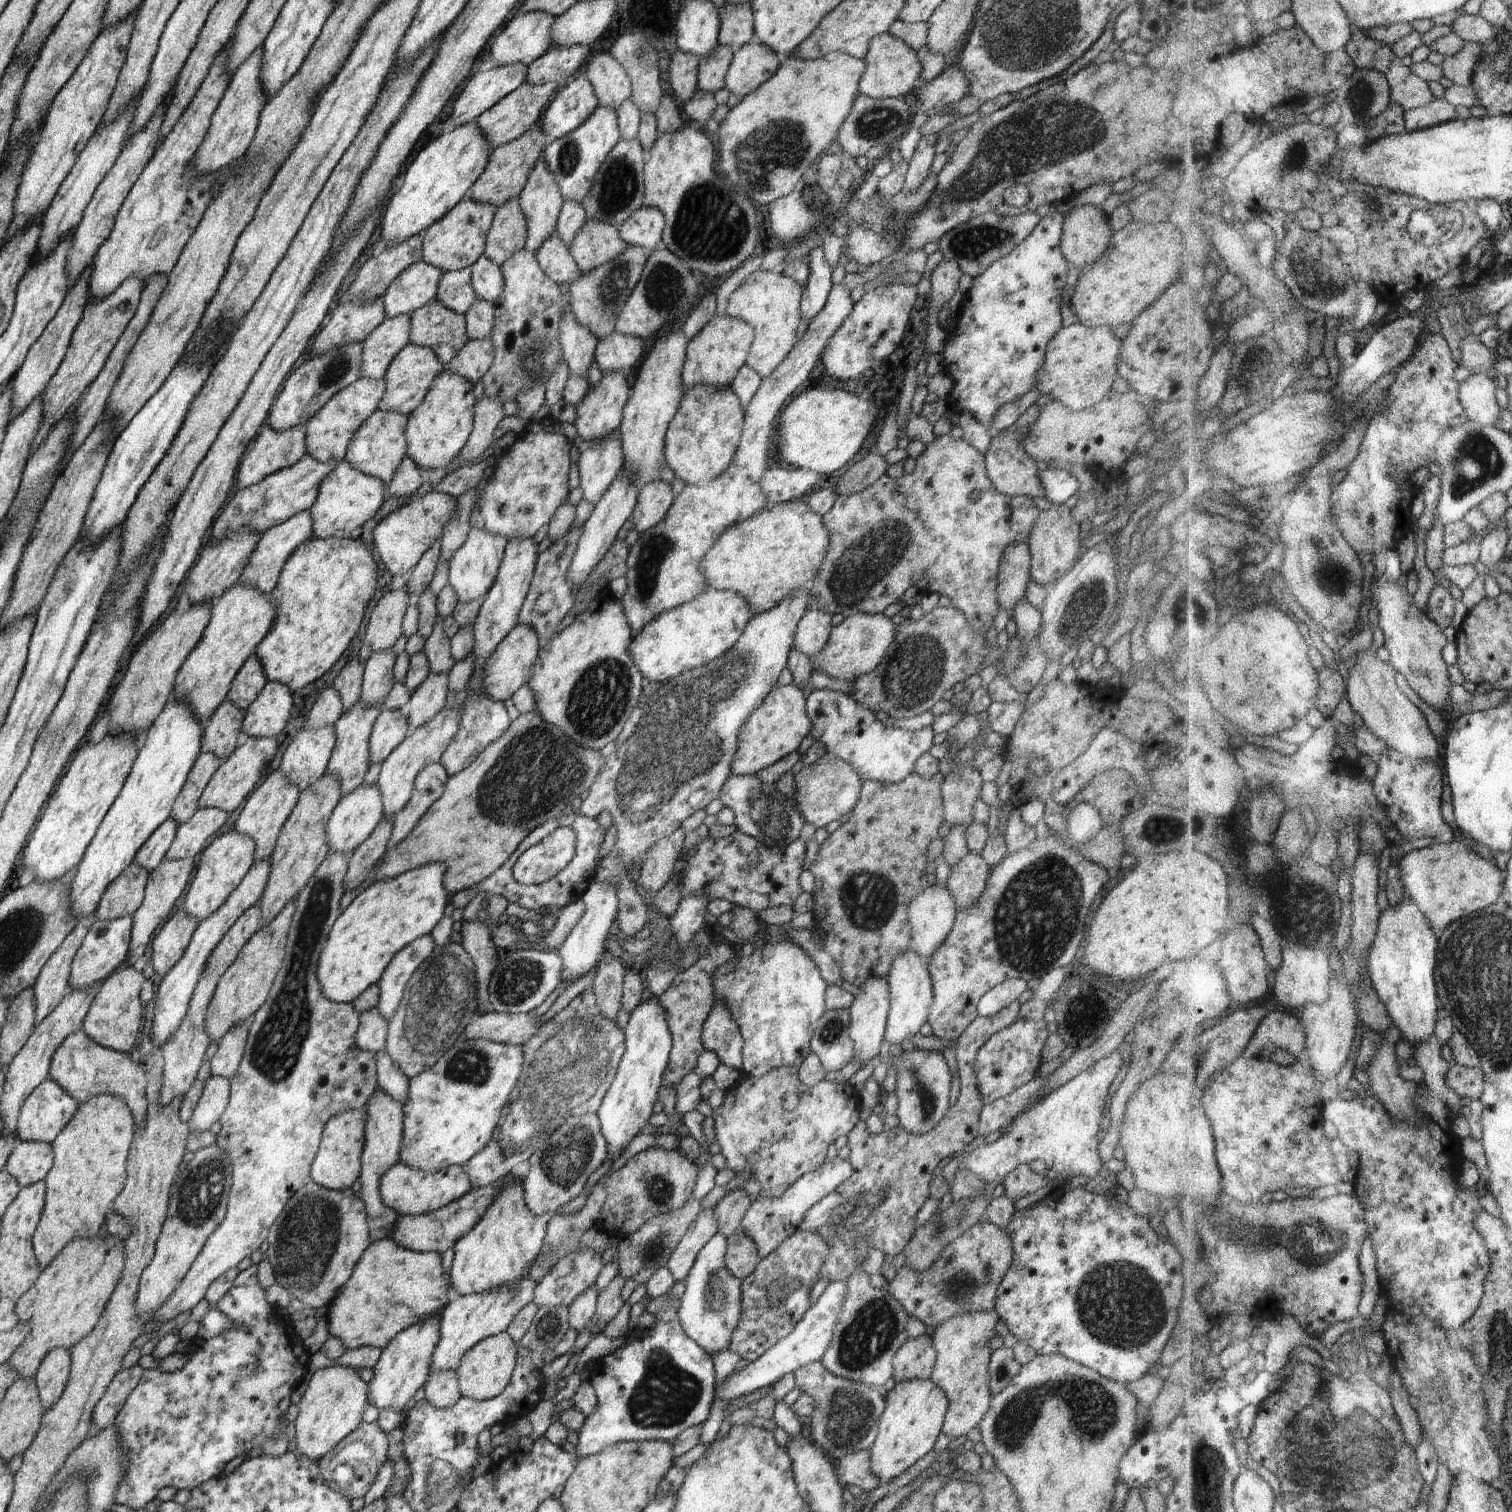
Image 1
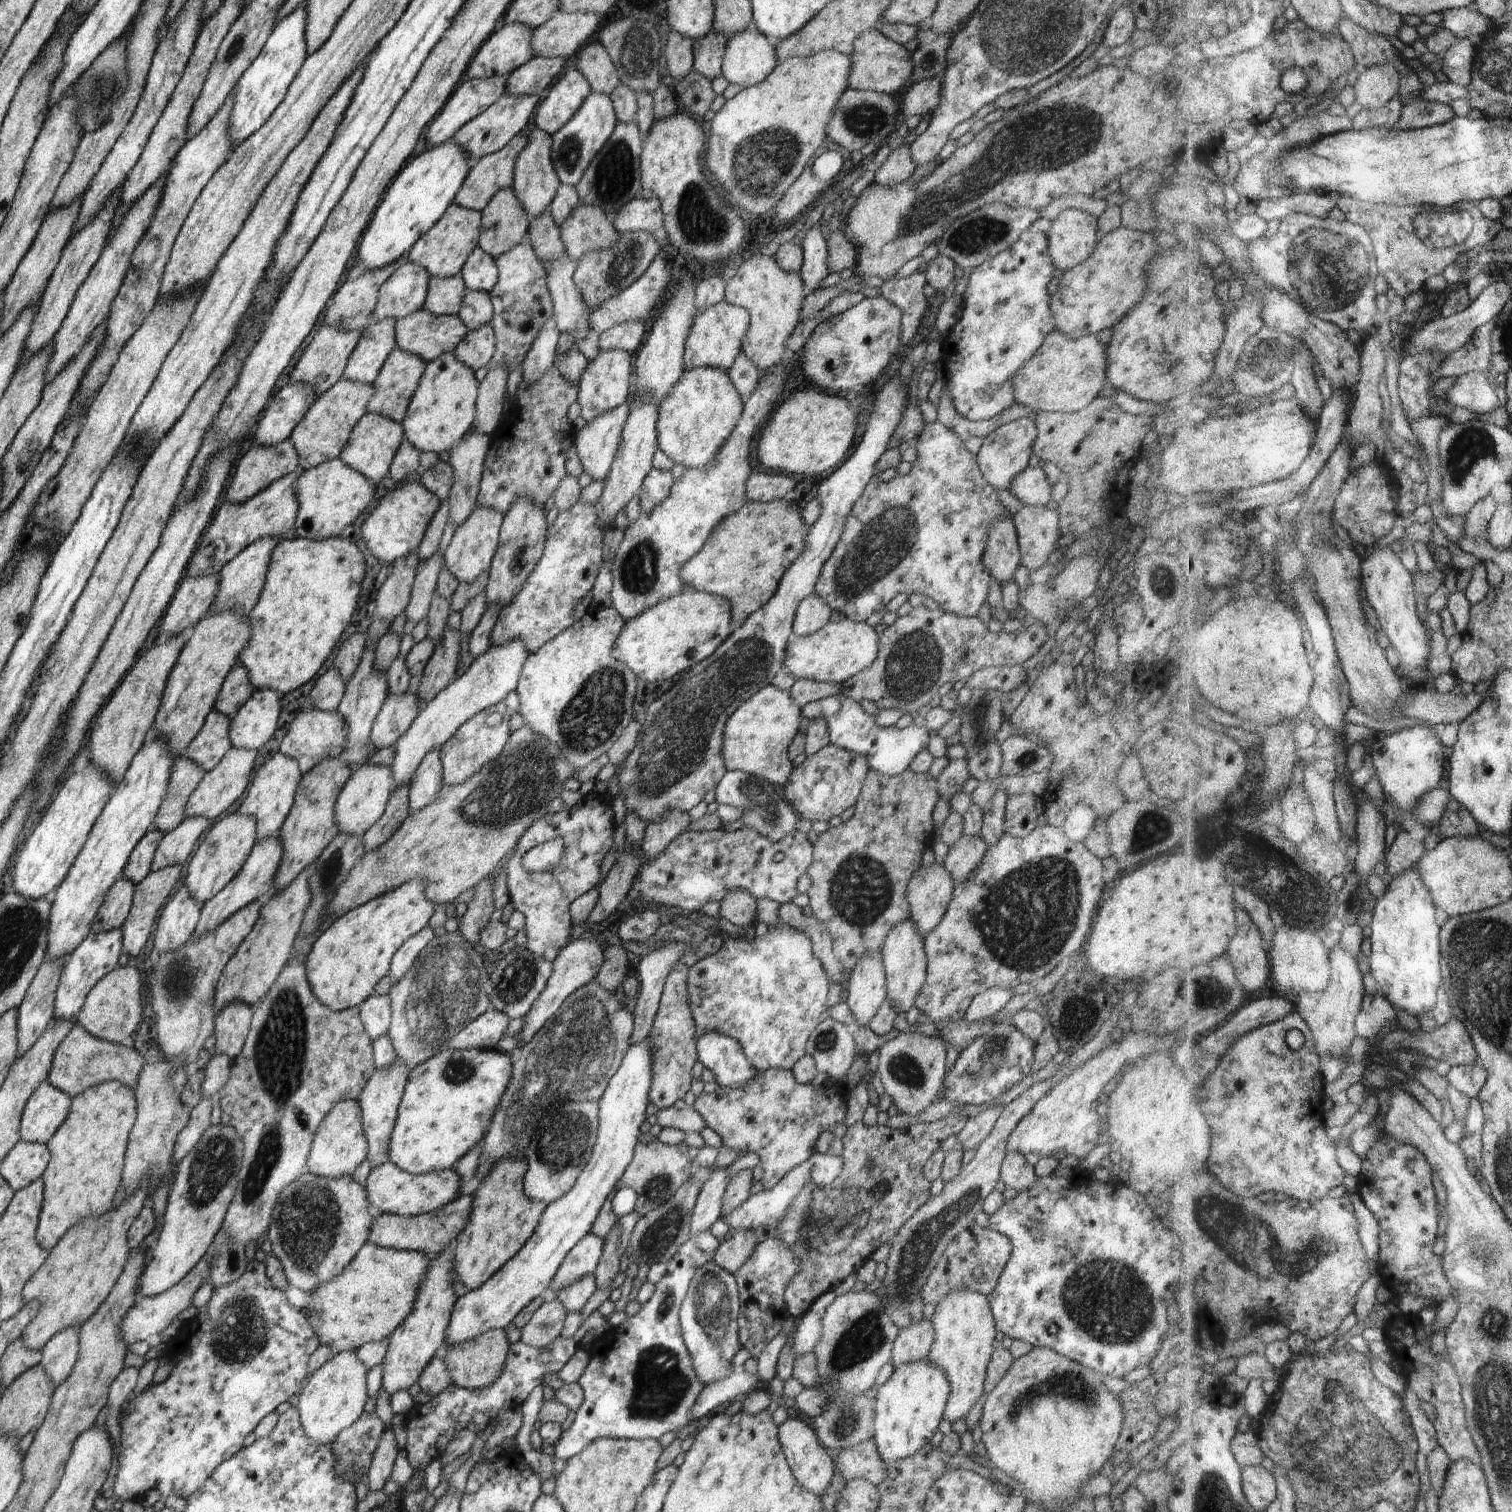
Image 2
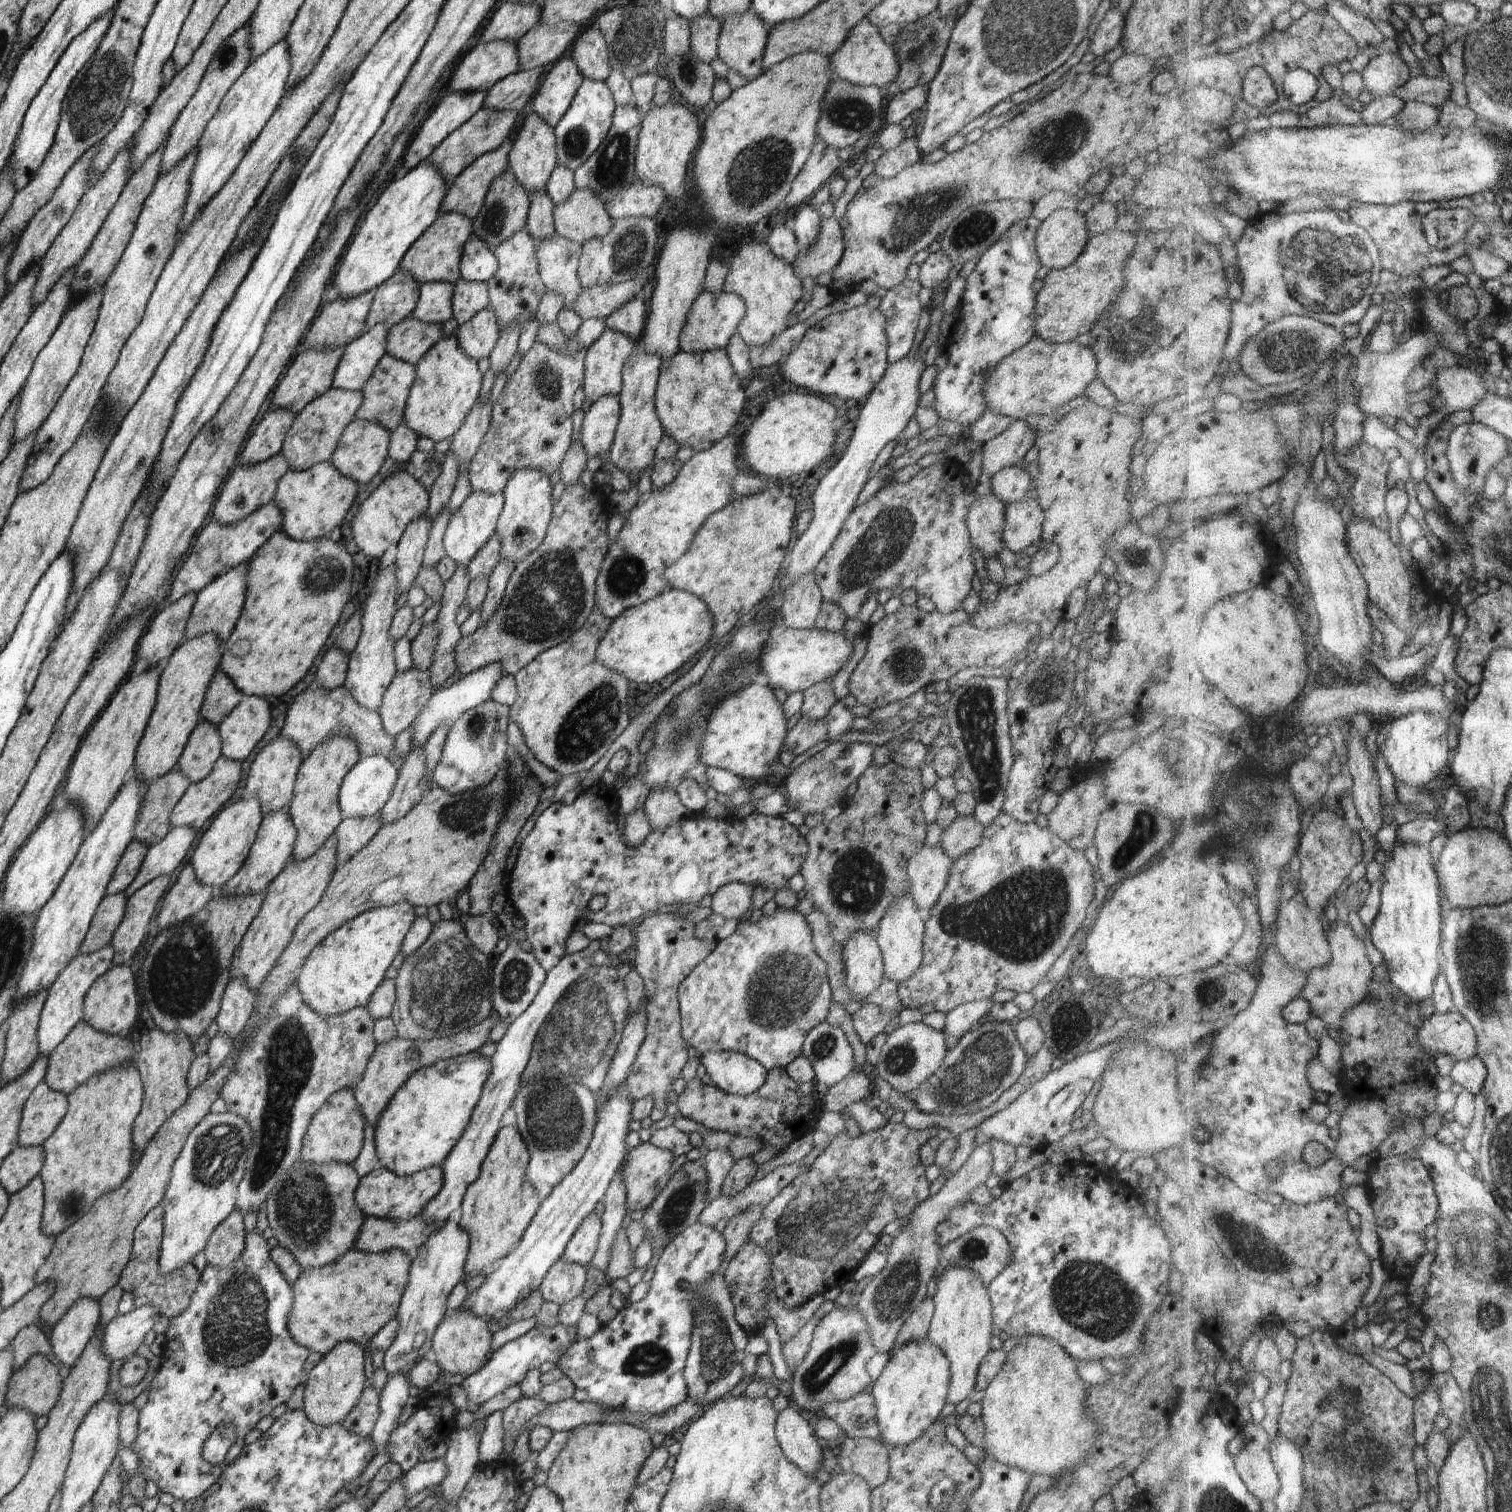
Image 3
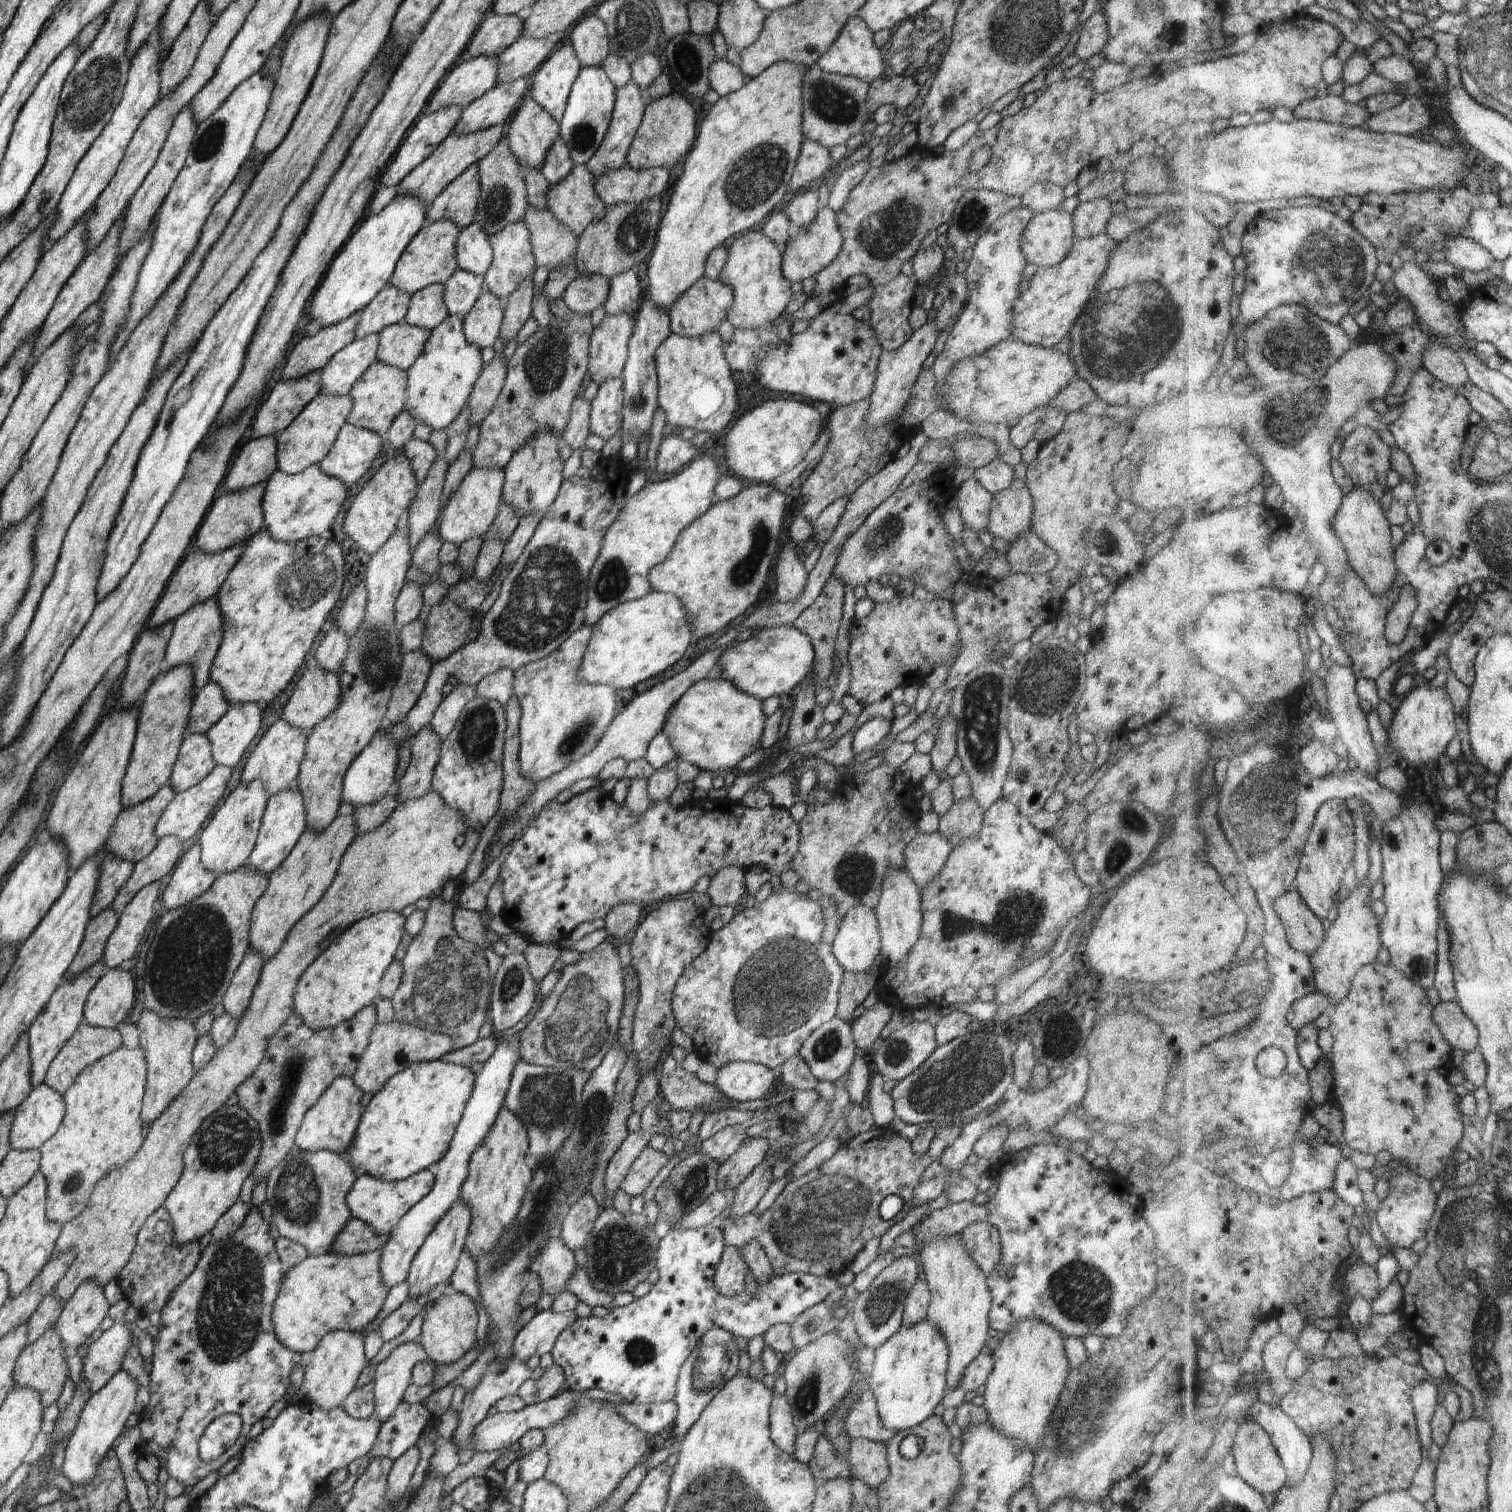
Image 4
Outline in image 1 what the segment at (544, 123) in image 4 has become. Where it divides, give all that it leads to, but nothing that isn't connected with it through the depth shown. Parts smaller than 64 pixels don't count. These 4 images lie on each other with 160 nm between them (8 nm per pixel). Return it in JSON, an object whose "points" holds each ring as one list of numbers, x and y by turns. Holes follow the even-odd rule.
{"points":[[544,156,538,157,518,198,527,224,526,250,534,253,554,233,564,198]]}

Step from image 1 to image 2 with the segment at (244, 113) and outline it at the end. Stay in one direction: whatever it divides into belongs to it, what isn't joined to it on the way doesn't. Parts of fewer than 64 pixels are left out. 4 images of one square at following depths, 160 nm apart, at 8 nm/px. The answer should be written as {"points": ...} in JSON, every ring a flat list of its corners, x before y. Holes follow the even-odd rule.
{"points":[[234,90,226,97,220,110,210,119,210,122,194,138,188,139,178,151,164,179,161,190,161,201,158,201,145,236,134,248,130,261,130,269,126,270,122,284,116,298,111,302,109,317,105,322,105,341,101,342,89,368,85,370,85,376,79,382,77,393,74,393,65,412,64,421,68,421,73,415,80,415,95,399,102,385,106,382,115,362,118,362,119,354,123,346,134,336,134,333,142,326,147,314,157,304,157,296,161,287,162,275,169,261,169,256,186,217,189,215,192,205,200,196,206,183,218,170,218,167,232,154,233,143,229,140,229,114,232,110,235,95]]}

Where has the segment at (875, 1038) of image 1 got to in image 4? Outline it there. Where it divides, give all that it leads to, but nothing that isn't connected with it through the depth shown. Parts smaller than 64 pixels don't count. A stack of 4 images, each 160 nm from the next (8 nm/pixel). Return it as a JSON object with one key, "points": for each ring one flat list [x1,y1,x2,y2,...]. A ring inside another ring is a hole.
{"points":[[866,905,850,909,842,918,833,953,846,973,866,973,881,952,879,921]]}

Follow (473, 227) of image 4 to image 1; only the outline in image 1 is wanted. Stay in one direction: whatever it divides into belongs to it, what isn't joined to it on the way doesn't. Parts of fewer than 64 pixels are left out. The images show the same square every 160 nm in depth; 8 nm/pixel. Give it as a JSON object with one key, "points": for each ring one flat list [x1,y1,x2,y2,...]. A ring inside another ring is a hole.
{"points":[[482,255,471,266,471,285,478,299,493,304,501,296,505,285,501,268]]}

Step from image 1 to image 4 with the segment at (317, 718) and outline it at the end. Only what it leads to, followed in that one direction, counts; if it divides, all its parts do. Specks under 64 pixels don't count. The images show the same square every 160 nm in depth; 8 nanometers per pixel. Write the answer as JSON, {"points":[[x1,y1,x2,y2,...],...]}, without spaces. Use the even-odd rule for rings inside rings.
{"points":[[336,626,324,634,324,638,315,650,313,662,328,672,337,674,348,652,349,638]]}

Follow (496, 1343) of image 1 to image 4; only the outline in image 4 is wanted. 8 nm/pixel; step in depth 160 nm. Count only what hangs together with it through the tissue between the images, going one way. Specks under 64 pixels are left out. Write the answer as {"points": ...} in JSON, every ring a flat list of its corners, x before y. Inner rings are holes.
{"points":[[442,1294,428,1308,424,1316,418,1343,434,1364,452,1364,476,1345,477,1306,465,1294]]}

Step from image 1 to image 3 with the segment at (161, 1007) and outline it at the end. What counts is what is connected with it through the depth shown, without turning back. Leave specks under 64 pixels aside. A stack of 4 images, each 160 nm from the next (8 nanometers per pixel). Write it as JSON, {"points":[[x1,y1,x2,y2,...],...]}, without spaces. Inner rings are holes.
{"points":[[280,809,267,814,262,820,257,832,256,840,251,846,248,858,244,861,242,868,217,892,222,895,245,895,266,891,267,886,282,872,286,863,292,858,297,830,291,821,287,809]]}

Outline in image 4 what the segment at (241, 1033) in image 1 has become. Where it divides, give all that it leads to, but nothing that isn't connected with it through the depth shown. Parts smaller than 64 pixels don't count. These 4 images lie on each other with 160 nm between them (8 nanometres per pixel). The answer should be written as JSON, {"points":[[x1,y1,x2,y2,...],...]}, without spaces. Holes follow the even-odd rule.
{"points":[[249,948,225,992,222,1002,224,1013,228,1013,237,1022,250,1004,254,987,258,982,264,963,263,956]]}

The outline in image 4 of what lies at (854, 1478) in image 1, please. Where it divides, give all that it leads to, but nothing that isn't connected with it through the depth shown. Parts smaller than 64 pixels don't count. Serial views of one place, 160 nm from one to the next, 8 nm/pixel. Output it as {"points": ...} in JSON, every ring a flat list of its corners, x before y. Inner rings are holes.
{"points":[[864,1437,851,1439,846,1458,850,1478,861,1478,867,1485,878,1488,889,1477,887,1445]]}

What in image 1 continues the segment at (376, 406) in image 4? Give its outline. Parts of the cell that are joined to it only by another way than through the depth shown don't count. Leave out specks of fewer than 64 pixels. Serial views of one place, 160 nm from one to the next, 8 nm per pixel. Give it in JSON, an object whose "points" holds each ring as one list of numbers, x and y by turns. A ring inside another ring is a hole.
{"points":[[408,343,398,354,394,355,388,365,385,377,386,390,377,408,383,411,396,411,409,415,426,396,434,377,446,368,431,348]]}

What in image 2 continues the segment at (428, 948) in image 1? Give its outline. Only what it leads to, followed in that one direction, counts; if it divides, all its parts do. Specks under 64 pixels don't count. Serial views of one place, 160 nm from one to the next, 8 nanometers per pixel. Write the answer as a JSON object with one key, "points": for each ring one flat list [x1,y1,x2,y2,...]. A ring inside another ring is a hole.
{"points":[[428,924,402,943,402,946,394,953,389,966,388,976,394,983,410,970,414,960,434,937,434,931]]}

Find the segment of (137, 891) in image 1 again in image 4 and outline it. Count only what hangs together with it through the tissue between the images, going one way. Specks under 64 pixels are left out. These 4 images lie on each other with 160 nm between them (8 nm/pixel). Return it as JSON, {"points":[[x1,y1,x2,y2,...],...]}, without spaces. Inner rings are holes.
{"points":[[108,907,88,921,79,952,76,953,74,960,70,963,63,980,77,977,104,958,103,952,106,941,112,932,116,930,118,919,114,910]]}

